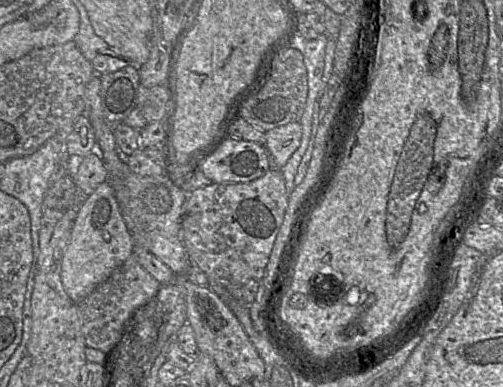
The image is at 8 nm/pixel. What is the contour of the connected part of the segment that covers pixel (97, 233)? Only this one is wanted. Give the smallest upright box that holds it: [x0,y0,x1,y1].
[61,182,135,304]

